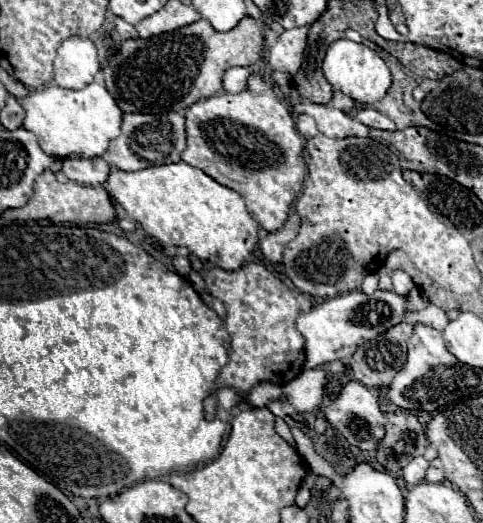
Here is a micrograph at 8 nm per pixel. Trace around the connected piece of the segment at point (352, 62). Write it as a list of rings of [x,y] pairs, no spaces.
[[[336,40],[330,44],[326,58],[322,62],[322,70],[324,70],[326,80],[336,90],[354,98],[356,104],[362,104],[362,106],[372,106],[378,100],[382,100],[386,96],[390,84],[392,84],[390,70],[386,66],[386,62],[366,44],[356,44],[350,40]]]

